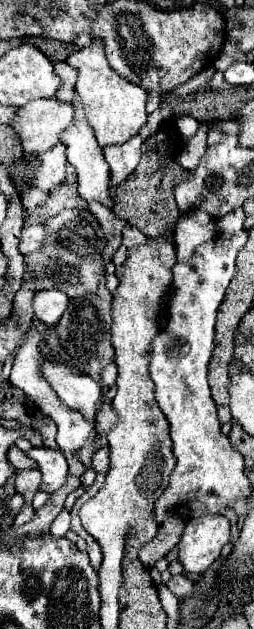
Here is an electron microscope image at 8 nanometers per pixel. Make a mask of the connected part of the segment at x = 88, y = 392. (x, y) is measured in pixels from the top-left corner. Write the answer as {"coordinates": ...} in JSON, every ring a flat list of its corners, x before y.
{"coordinates":[[50,360,42,362,42,372,62,404,66,404,70,410,82,412,86,420,96,422,96,412,102,406,102,386,96,380]]}

